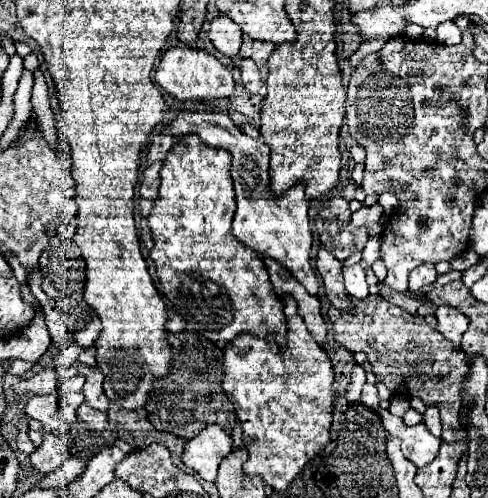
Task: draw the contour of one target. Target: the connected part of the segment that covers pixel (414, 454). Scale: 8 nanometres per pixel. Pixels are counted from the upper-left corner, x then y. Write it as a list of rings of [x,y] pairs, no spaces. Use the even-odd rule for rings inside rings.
[[[380,409],[378,415],[380,415],[386,431],[400,437],[402,453],[408,461],[412,461],[418,469],[424,469],[428,463],[432,463],[442,439],[432,437],[430,431],[424,427],[424,423],[410,427],[404,423],[402,417],[392,415],[388,409]]]

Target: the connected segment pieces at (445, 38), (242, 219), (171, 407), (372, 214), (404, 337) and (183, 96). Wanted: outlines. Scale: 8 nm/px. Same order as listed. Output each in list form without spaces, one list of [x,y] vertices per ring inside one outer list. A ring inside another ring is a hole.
[[[454,21],[440,23],[440,27],[436,27],[436,31],[438,31],[438,41],[446,43],[446,45],[456,45],[462,39],[462,31],[458,29]]]
[[[182,111],[170,127],[164,131],[168,135],[186,135],[196,133],[206,145],[222,145],[222,149],[230,151],[232,155],[232,179],[236,191],[236,215],[232,221],[234,237],[244,243],[250,251],[258,255],[270,255],[280,265],[284,265],[304,287],[310,295],[318,295],[320,283],[316,279],[316,271],[312,269],[310,249],[312,249],[312,231],[308,219],[308,199],[304,195],[304,185],[298,183],[288,189],[284,195],[274,197],[268,193],[268,155],[270,147],[262,139],[252,139],[240,131],[232,123],[232,119],[224,113],[192,113]]]
[[[182,331],[178,335],[168,335],[168,343],[174,345],[172,373],[152,385],[152,393],[146,405],[148,419],[158,431],[174,433],[182,439],[196,437],[202,427],[220,425],[230,431],[236,425],[236,413],[226,393],[222,391],[222,361],[224,351],[212,341],[196,335],[194,331]]]
[[[374,203],[370,207],[362,205],[356,213],[352,213],[352,225],[356,227],[368,227],[370,235],[378,235],[382,233],[382,227],[378,225],[378,219],[384,215],[384,207],[380,203]]]
[[[382,295],[352,299],[356,313],[330,309],[328,317],[334,321],[334,339],[348,351],[368,353],[372,371],[378,381],[386,383],[392,395],[416,395],[426,405],[448,407],[442,413],[442,439],[446,443],[466,441],[466,431],[460,427],[460,379],[468,373],[466,355],[454,349],[438,331],[430,329],[422,317],[408,315],[404,309],[388,303]]]
[[[174,47],[168,49],[166,55],[162,57],[158,69],[156,69],[156,83],[168,91],[172,97],[180,99],[180,101],[210,101],[210,99],[222,99],[222,97],[230,97],[236,91],[232,73],[228,71],[228,67],[224,67],[214,55],[202,51],[202,49],[194,49],[194,47]]]

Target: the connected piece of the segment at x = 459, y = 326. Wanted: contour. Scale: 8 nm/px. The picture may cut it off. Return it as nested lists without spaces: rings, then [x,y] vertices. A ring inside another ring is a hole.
[[[440,305],[436,309],[436,319],[438,319],[438,331],[456,347],[460,347],[462,333],[468,329],[468,317],[462,311],[456,311],[454,307]]]

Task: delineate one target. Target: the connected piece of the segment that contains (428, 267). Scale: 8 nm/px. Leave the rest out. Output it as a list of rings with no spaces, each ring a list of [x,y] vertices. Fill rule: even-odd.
[[[424,263],[424,265],[416,267],[416,269],[412,269],[412,273],[410,273],[410,291],[424,289],[426,285],[434,283],[436,277],[438,277],[438,273],[436,273],[432,263]]]

